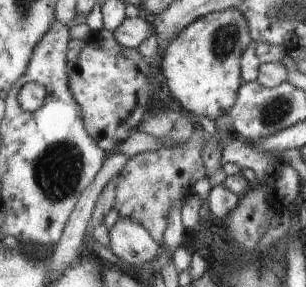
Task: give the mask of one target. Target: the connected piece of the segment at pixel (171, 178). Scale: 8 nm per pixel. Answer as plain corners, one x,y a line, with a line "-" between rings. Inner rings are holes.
200,126
195,127
192,130
191,136
187,139
187,142
182,145
161,147
158,150
137,153
132,157
129,157
125,166
116,178
116,201
112,208
117,210
119,217
127,217
128,219
137,221
143,228
147,229
147,232
155,239
155,242
158,242
160,245
163,244
164,232
167,226
166,218
169,209
172,209
172,202
183,202
183,200
186,200
185,194
189,192
189,188
191,188
200,178
206,176
201,151
203,150
204,144
213,142
214,140
219,142
214,136
211,136
211,134
207,133
203,127

